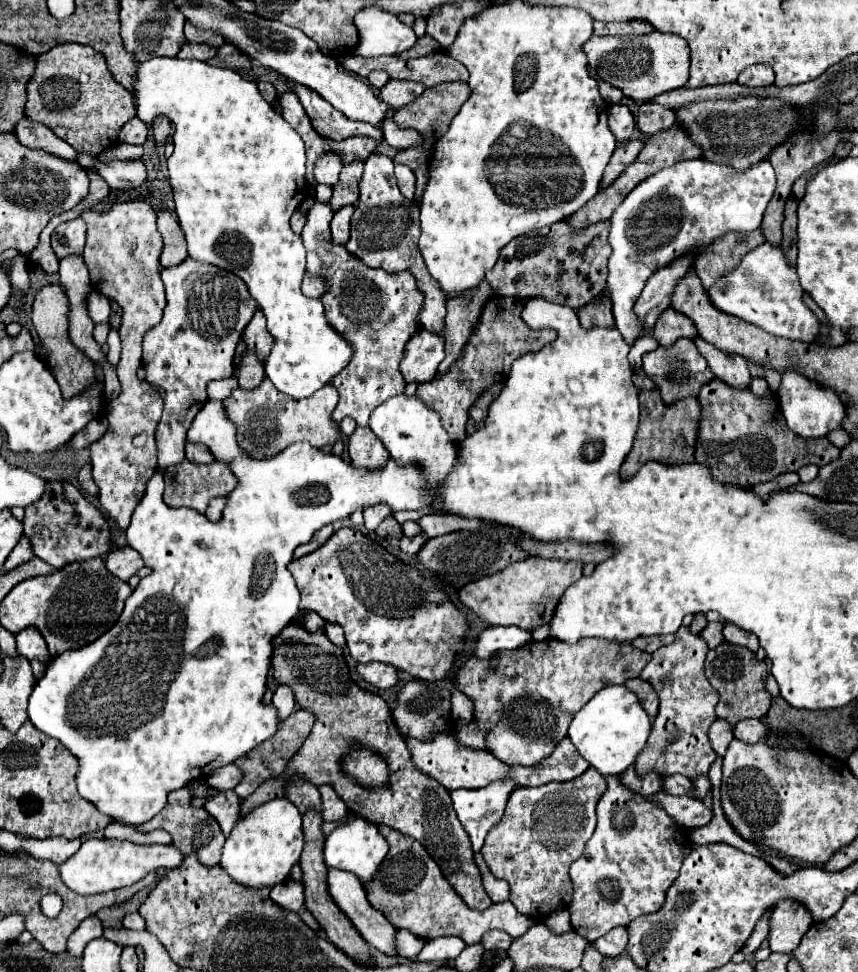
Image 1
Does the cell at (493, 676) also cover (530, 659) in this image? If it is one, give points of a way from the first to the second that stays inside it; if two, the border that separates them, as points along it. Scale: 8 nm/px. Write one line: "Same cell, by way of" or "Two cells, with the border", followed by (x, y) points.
Same cell, by way of (501, 664)

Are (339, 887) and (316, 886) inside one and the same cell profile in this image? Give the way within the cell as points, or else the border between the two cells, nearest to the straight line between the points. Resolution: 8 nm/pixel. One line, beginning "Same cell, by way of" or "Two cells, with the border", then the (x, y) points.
Two cells, with the border (327, 867), (328, 894), (331, 894), (336, 906), (339, 906), (342, 914), (348, 917), (348, 920), (352, 922), (362, 937)

